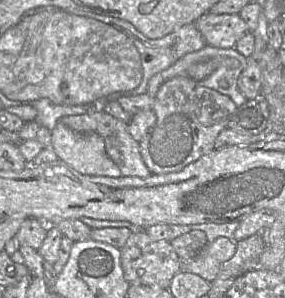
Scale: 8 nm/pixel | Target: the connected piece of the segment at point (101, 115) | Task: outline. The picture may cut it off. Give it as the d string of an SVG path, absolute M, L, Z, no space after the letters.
M104 111L63 116L58 122L78 133L99 134L104 139L107 155L119 167L122 176L148 177L152 174L126 122Z

